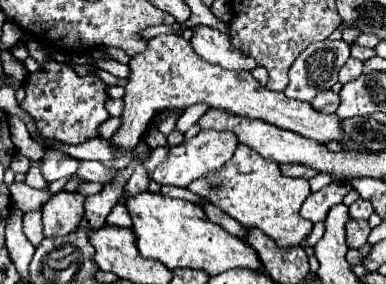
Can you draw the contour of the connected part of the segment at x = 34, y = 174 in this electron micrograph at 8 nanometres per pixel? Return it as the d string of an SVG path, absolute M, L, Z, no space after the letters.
M35 162L33 166L31 166L31 170L27 172L27 176L25 176L25 182L31 186L31 188L37 188L37 190L45 190L49 184L43 180L43 176L41 176L41 170L39 170L39 162Z

